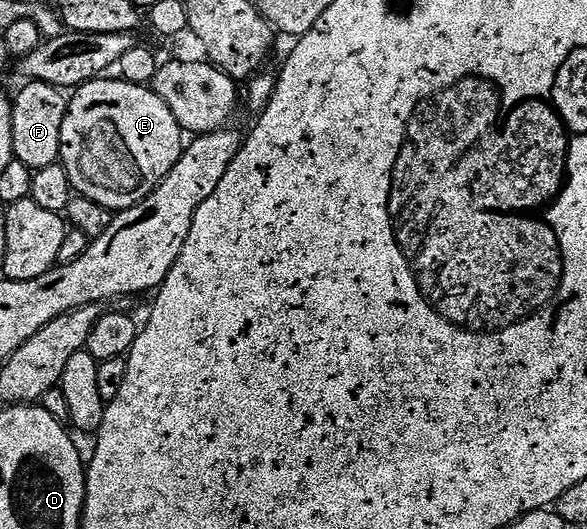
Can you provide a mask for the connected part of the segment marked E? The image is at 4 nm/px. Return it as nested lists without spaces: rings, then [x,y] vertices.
[[[111,79],[80,85],[68,100],[65,123],[61,123],[59,161],[78,196],[122,211],[144,201],[173,171],[185,148],[185,134],[154,88],[107,80]]]

